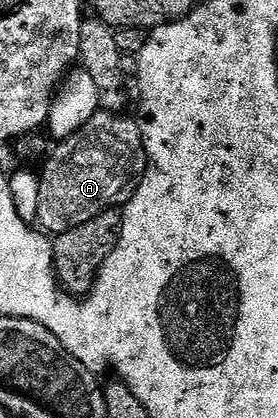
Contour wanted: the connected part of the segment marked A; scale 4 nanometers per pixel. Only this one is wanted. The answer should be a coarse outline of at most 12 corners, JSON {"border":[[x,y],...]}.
{"border":[[98,111],[54,144],[36,224],[71,231],[136,195],[140,124]]}

